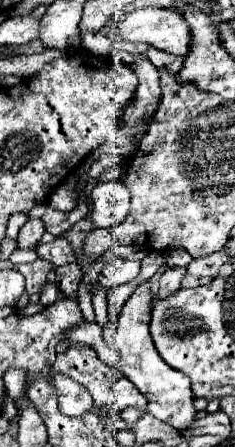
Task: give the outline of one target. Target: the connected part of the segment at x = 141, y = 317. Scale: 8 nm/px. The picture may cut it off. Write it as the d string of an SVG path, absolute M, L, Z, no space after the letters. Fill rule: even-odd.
M142 282L134 290L134 294L126 302L126 306L122 308L118 322L116 322L116 330L110 336L110 342L106 343L118 348L118 352L120 352L118 370L130 382L134 382L134 386L146 396L148 412L152 416L160 418L162 422L170 424L172 428L184 430L184 428L192 426L196 420L196 408L194 408L194 396L190 390L190 378L186 378L186 374L182 374L180 370L166 366L166 362L162 362L160 354L156 352L154 342L150 338L150 330L148 330L150 310L152 310L152 296L148 290L148 282Z

